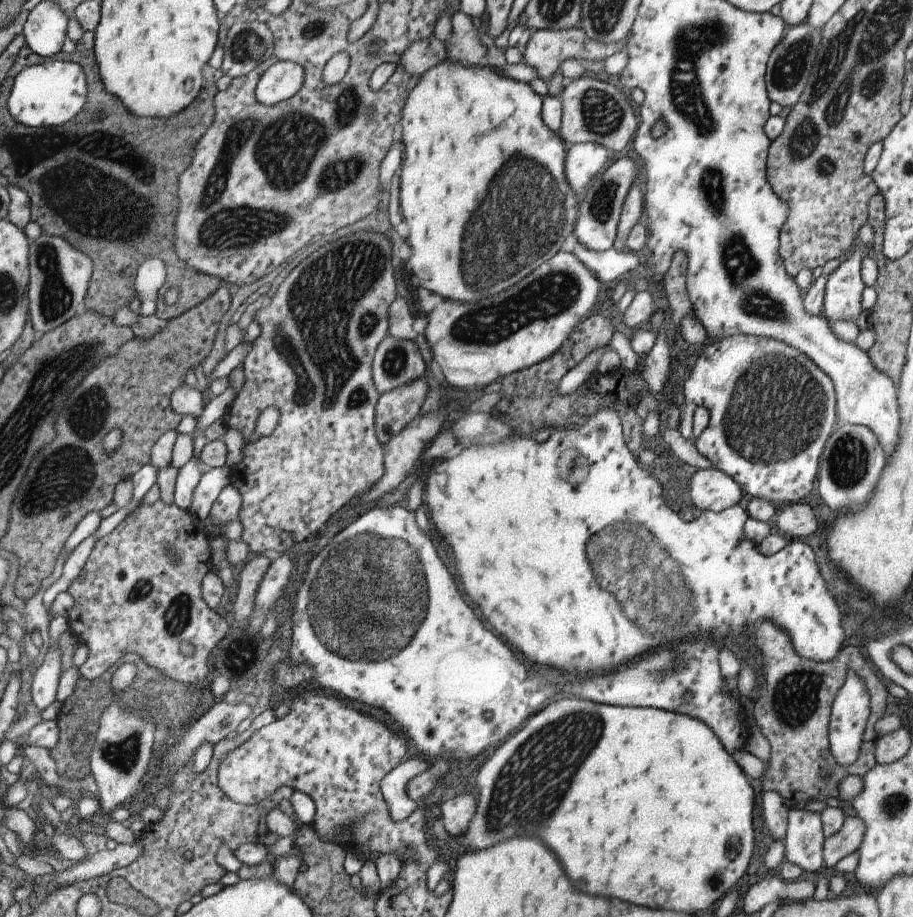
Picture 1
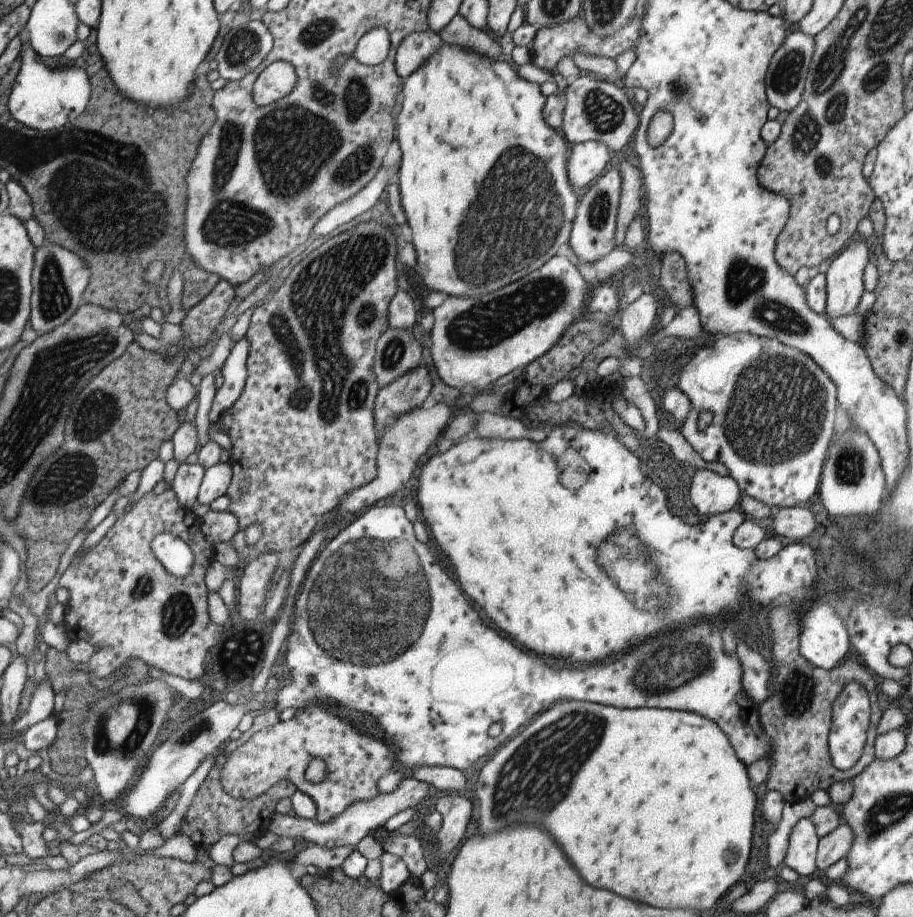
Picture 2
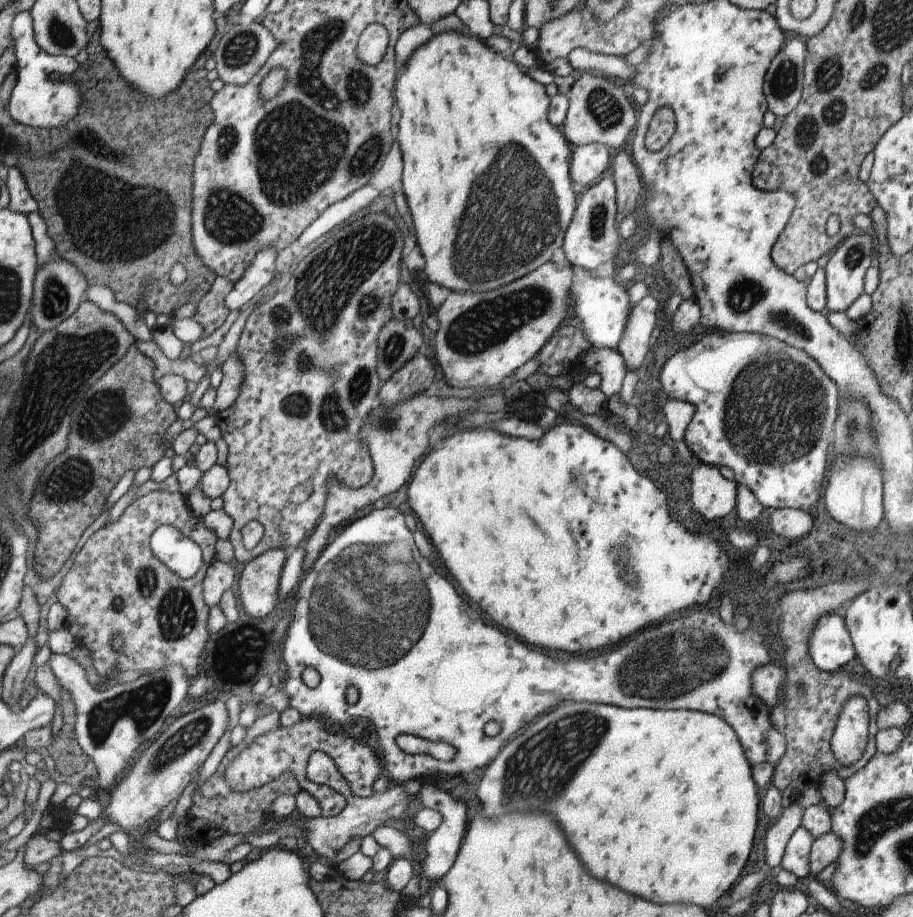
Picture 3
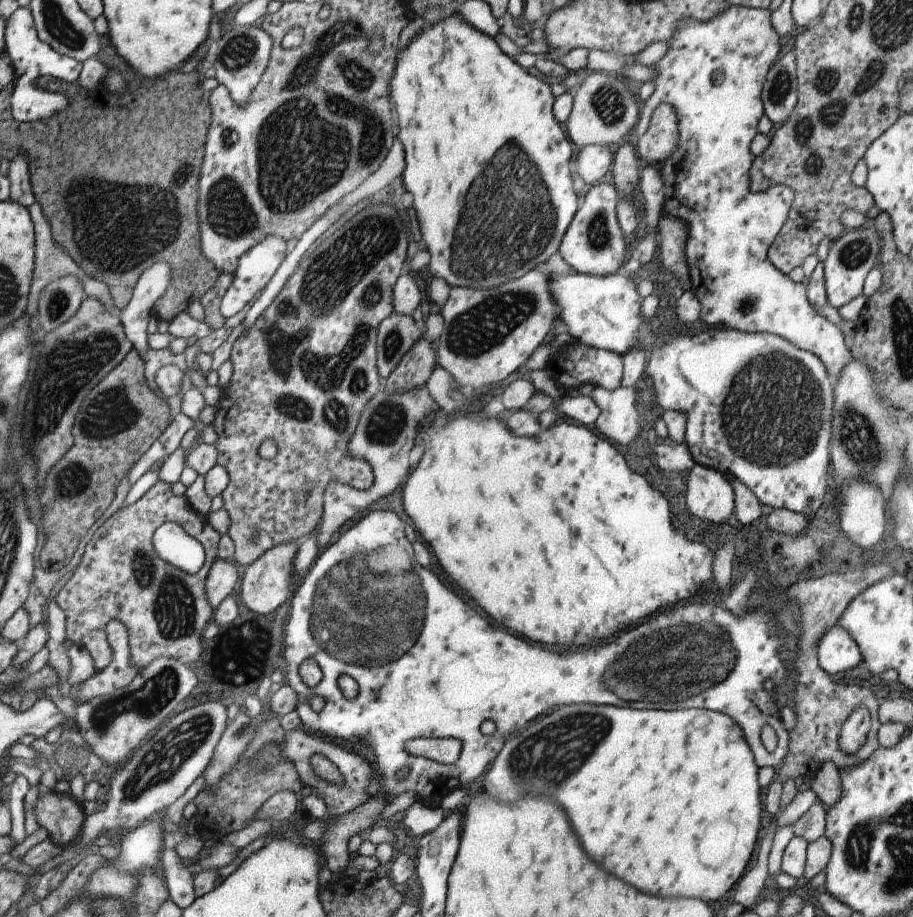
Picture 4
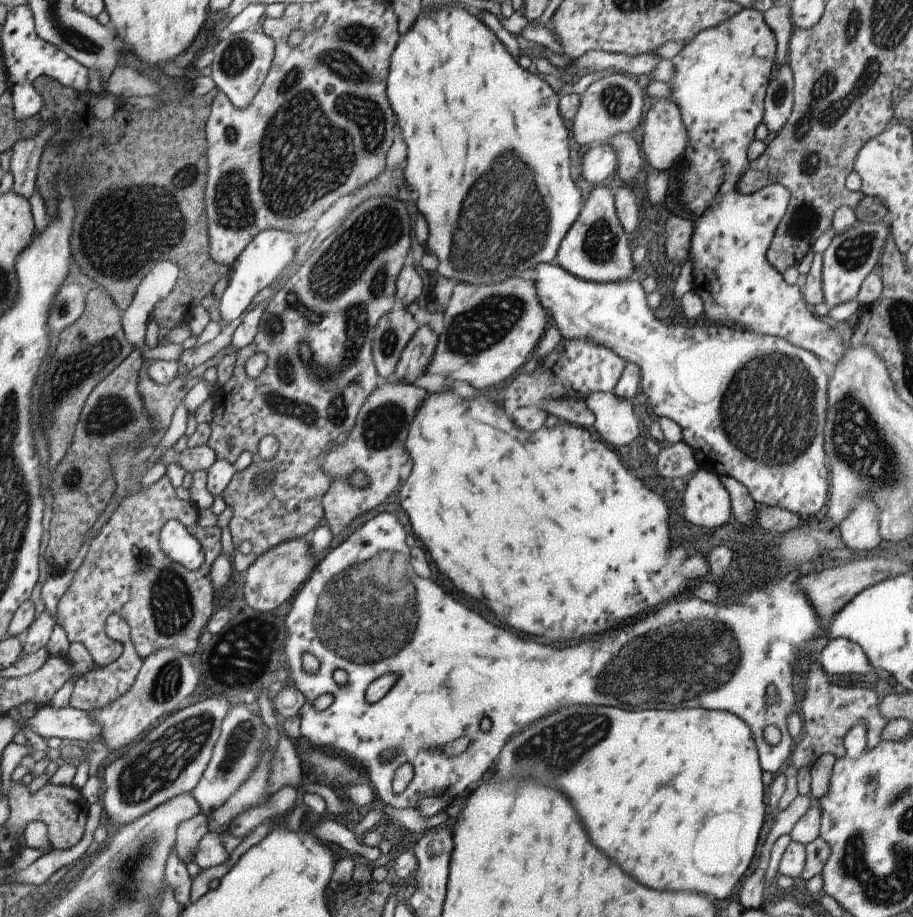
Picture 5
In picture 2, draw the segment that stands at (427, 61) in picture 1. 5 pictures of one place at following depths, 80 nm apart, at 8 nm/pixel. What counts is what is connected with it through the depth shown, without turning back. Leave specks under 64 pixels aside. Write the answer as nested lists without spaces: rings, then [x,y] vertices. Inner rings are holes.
[[[428,30],[409,32],[399,45],[394,55],[395,74],[401,80],[415,72],[433,52],[441,48],[441,38],[438,34]]]

